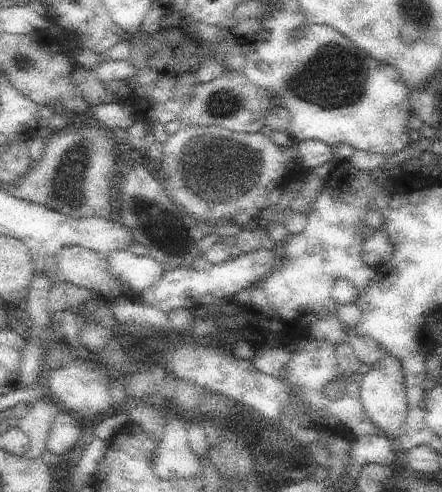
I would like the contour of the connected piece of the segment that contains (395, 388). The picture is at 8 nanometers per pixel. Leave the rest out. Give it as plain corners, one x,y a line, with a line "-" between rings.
386,352
386,356
364,375
360,397
370,420
378,426
381,433
392,438
396,443
396,438
400,437
406,428
408,417
408,400
400,360
394,358
390,352

